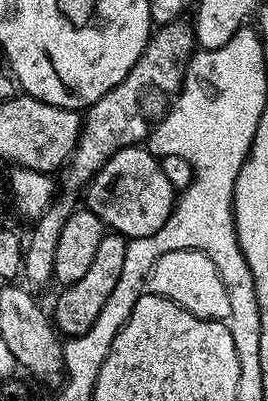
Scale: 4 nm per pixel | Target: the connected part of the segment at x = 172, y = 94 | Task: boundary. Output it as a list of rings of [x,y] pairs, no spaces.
[[[179,19],[157,26],[132,71],[128,71],[128,75],[124,75],[122,82],[108,91],[108,95],[85,110],[82,134],[78,136],[78,145],[64,169],[68,188],[81,190],[89,185],[108,158],[129,145],[141,146],[154,126],[166,116],[186,80],[190,58],[196,52],[194,26],[184,22]]]

